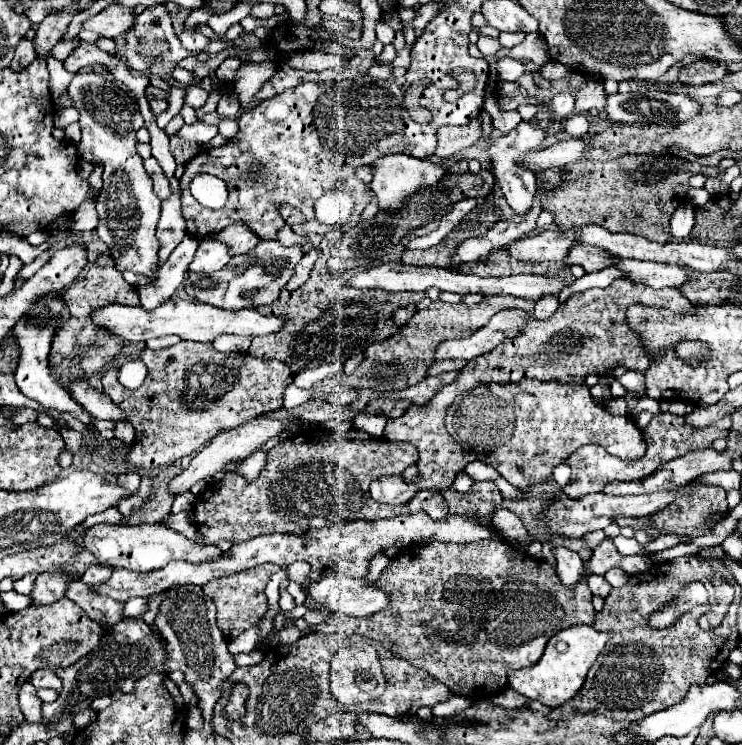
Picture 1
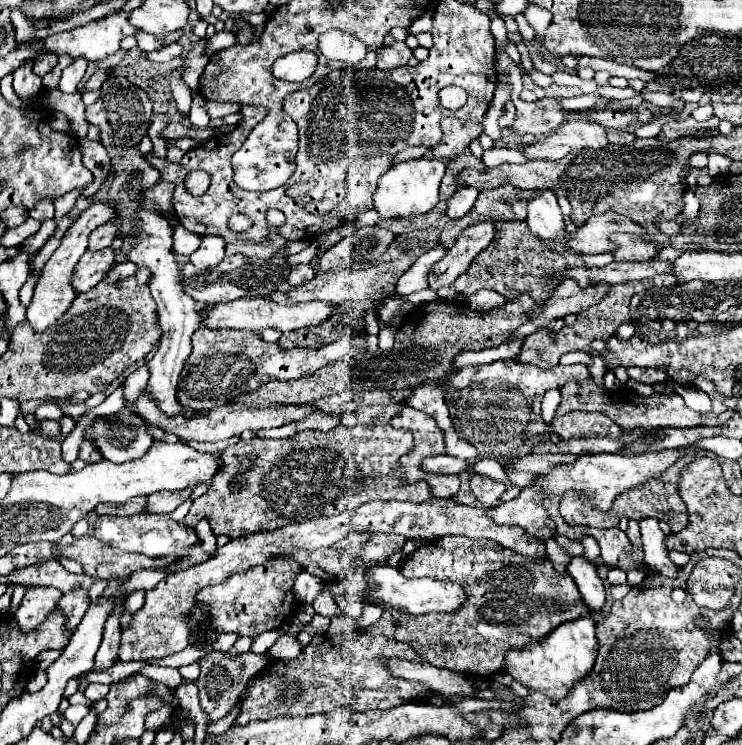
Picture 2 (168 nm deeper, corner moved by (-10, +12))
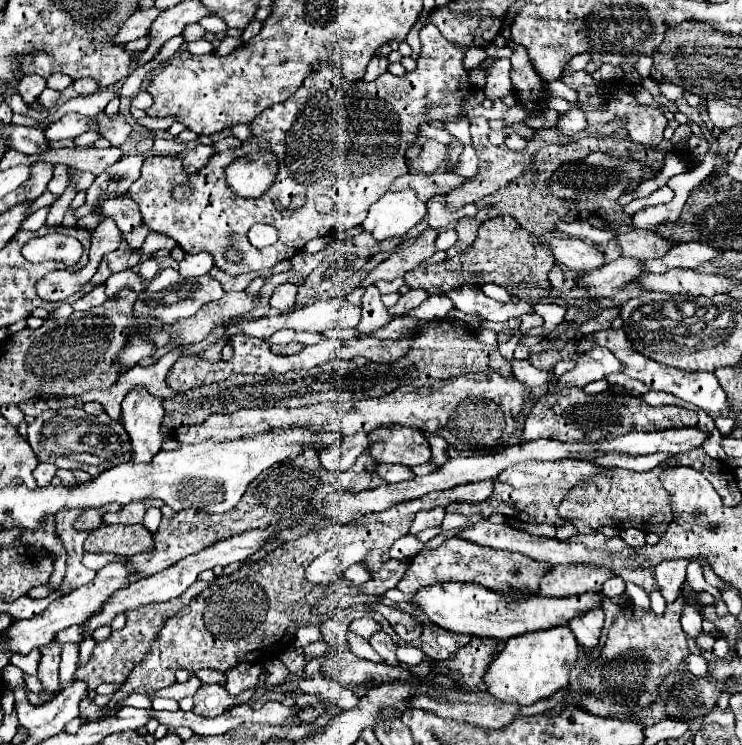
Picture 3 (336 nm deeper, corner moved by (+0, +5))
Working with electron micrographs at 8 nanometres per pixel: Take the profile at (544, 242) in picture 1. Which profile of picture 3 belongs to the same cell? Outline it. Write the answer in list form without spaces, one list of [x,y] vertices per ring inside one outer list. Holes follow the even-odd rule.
[[[635,229],[631,233],[619,233],[613,237],[621,247],[621,257],[629,259],[647,259],[647,257],[661,257],[665,251],[671,249],[671,243],[663,239],[655,231]]]

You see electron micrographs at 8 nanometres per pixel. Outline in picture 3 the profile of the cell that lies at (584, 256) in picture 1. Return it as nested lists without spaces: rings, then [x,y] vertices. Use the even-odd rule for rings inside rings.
[[[683,243],[683,245],[671,247],[671,251],[667,251],[659,259],[645,259],[643,267],[649,273],[665,273],[673,267],[691,269],[715,257],[717,257],[717,251],[713,251],[713,247],[705,247],[703,243]]]

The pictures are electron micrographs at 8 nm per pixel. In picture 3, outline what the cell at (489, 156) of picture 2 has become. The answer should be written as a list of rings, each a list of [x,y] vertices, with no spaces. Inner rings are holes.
[[[465,145],[465,151],[460,156],[459,165],[455,165],[453,171],[457,175],[463,175],[463,177],[471,177],[473,173],[479,171],[479,161],[477,161],[473,145]]]

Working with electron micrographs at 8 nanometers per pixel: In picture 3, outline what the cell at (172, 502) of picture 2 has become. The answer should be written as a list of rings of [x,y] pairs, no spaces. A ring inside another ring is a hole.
[[[133,501],[129,505],[125,505],[121,511],[117,513],[107,513],[103,519],[105,523],[109,525],[115,525],[115,523],[127,523],[127,525],[133,525],[133,523],[141,523],[143,521],[143,515],[145,511],[151,507],[151,503],[147,501]]]

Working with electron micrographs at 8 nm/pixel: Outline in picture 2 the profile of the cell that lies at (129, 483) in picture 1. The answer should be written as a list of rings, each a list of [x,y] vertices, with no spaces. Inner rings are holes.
[[[127,406],[117,414],[95,418],[95,424],[85,430],[83,438],[91,440],[101,456],[115,464],[137,460],[153,444],[147,422]]]

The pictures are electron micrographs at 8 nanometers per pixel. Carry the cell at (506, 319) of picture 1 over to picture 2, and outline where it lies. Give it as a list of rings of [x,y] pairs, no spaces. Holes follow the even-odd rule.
[[[565,278],[561,282],[553,296],[541,306],[539,314],[533,314],[529,322],[537,326],[549,326],[553,320],[563,318],[567,314],[579,314],[591,304],[597,304],[605,294],[609,292],[609,284],[589,284],[589,286],[579,286],[573,278]]]

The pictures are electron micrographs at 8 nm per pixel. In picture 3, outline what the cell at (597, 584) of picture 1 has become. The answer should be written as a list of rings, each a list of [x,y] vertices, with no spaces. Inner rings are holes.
[[[613,577],[613,579],[607,579],[603,583],[603,595],[607,597],[615,597],[615,595],[621,595],[625,591],[625,583],[621,577]]]

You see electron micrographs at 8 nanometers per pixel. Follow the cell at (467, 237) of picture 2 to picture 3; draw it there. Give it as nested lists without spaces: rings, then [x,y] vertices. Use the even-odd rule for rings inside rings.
[[[409,289],[409,293],[401,295],[401,299],[397,301],[397,305],[393,305],[393,307],[389,309],[389,313],[393,313],[395,317],[397,317],[397,315],[403,315],[403,313],[407,313],[409,309],[417,307],[419,303],[423,303],[427,297],[429,297],[429,293],[423,291],[423,289]]]

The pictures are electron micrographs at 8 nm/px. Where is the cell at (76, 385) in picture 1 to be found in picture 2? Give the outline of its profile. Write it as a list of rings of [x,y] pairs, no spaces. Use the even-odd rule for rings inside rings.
[[[143,392],[139,396],[137,402],[129,404],[129,408],[133,408],[137,414],[141,414],[143,420],[147,420],[149,424],[159,424],[159,428],[163,430],[169,430],[173,434],[177,434],[179,438],[183,440],[209,440],[209,442],[217,442],[217,440],[227,440],[231,436],[239,436],[241,432],[245,430],[259,430],[259,428],[275,428],[275,426],[283,426],[283,424],[289,424],[293,420],[303,420],[307,414],[311,414],[311,408],[305,408],[305,406],[269,406],[269,408],[239,408],[237,410],[231,410],[231,408],[217,408],[217,412],[211,412],[209,416],[199,416],[195,414],[191,420],[183,418],[183,416],[175,416],[175,418],[167,418],[163,412],[159,412],[157,404],[153,400],[149,400],[149,396]]]

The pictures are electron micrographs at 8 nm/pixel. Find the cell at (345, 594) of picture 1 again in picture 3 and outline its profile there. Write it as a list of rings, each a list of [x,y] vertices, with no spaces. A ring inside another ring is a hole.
[[[435,583],[419,587],[413,593],[413,605],[435,625],[451,631],[465,633],[471,637],[493,637],[507,641],[509,637],[543,631],[559,625],[567,625],[573,615],[581,615],[593,607],[601,607],[601,593],[583,593],[571,597],[531,597],[521,601],[505,599],[487,587],[469,583]]]

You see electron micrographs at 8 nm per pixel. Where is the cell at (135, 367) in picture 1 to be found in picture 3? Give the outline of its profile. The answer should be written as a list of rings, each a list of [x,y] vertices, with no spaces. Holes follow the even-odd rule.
[[[39,463],[37,471],[35,471],[37,485],[49,485],[49,481],[55,477],[55,471],[57,471],[55,465],[51,465],[51,463]]]

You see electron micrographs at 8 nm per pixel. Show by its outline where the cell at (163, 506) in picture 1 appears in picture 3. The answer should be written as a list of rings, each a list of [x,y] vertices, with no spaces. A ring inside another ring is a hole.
[[[105,505],[105,507],[101,507],[101,509],[85,509],[81,515],[79,515],[79,519],[75,521],[75,527],[77,529],[85,529],[85,531],[93,531],[93,529],[97,529],[97,527],[101,527],[103,525],[103,515],[107,513],[107,511],[119,511],[123,505]]]

